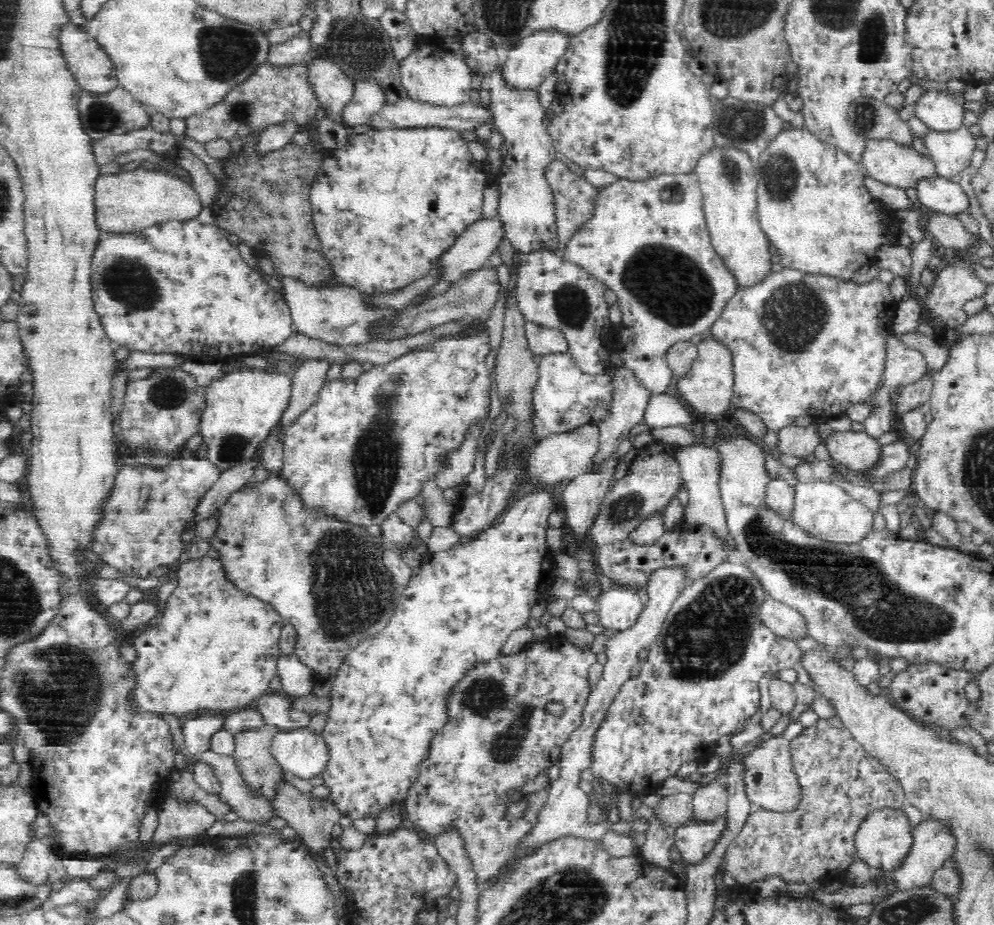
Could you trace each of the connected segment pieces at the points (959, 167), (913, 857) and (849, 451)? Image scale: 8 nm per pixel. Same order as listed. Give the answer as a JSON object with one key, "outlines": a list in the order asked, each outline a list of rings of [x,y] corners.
{"outlines":[[[[966,126],[946,132],[930,130],[922,140],[936,163],[939,177],[949,179],[970,167],[976,139]]],[[[923,816],[920,824],[911,831],[913,843],[908,856],[896,870],[890,872],[900,891],[930,884],[934,871],[941,867],[946,859],[953,856],[954,848],[956,848],[956,835],[952,833],[952,828],[938,817]]],[[[865,431],[835,432],[825,442],[835,464],[842,464],[864,477],[882,460],[882,444]]]]}

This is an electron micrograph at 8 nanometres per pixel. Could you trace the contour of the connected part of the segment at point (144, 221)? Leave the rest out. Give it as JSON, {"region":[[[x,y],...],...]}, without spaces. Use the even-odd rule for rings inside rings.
{"region":[[[128,170],[100,175],[95,182],[95,216],[101,233],[139,233],[166,221],[194,219],[203,209],[200,198],[190,183],[167,172]]]}

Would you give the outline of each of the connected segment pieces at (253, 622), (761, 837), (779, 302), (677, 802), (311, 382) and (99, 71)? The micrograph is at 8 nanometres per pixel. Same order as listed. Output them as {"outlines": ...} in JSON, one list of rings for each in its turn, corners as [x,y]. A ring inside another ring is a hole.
{"outlines":[[[[204,555],[202,558],[176,564],[170,573],[176,578],[176,588],[163,606],[160,622],[136,634],[133,639],[137,653],[136,661],[132,663],[137,681],[134,705],[139,710],[160,716],[170,714],[179,720],[204,712],[205,709],[225,714],[248,708],[252,700],[270,691],[269,683],[278,674],[276,660],[281,653],[279,636],[284,619],[274,605],[230,581],[220,556],[212,558]]],[[[839,717],[820,719],[817,726],[812,726],[811,728],[805,729],[802,734],[798,736],[798,738],[794,738],[794,740],[789,742],[789,753],[793,771],[797,774],[800,785],[803,788],[803,798],[801,799],[798,808],[796,808],[796,810],[792,810],[792,812],[776,813],[760,808],[752,809],[751,813],[746,819],[746,822],[744,822],[742,825],[742,828],[726,845],[725,853],[723,854],[723,861],[721,862],[720,866],[720,870],[722,872],[728,872],[728,874],[730,874],[730,878],[732,878],[732,880],[738,884],[750,885],[752,882],[763,880],[770,875],[780,876],[787,883],[794,881],[802,881],[808,885],[816,881],[835,883],[843,876],[846,869],[851,869],[856,860],[853,842],[854,835],[856,834],[858,827],[861,825],[861,822],[864,821],[870,813],[873,813],[876,810],[885,809],[886,807],[900,809],[907,804],[904,790],[902,789],[900,782],[898,782],[898,779],[895,776],[892,776],[879,760],[876,760],[876,758],[870,757],[866,754],[865,748],[860,743],[855,741],[852,733],[845,728],[845,725],[841,722]]],[[[776,267],[760,284],[750,286],[749,289],[738,289],[726,302],[718,320],[714,320],[706,334],[716,342],[723,344],[732,359],[733,385],[731,408],[745,410],[755,414],[767,426],[770,432],[778,433],[782,428],[793,424],[797,416],[845,416],[848,408],[853,404],[866,400],[884,374],[885,348],[887,347],[888,328],[891,328],[896,316],[898,301],[892,296],[887,283],[873,279],[868,283],[857,284],[852,279],[815,275],[788,267]]],[[[686,792],[662,796],[654,806],[654,816],[662,824],[680,828],[692,819],[692,803],[693,796]]],[[[307,359],[294,370],[292,396],[279,422],[276,434],[278,441],[283,443],[288,426],[292,426],[300,418],[300,414],[304,414],[318,402],[318,392],[324,386],[325,372],[329,366],[325,360]]],[[[71,22],[65,24],[59,34],[59,48],[67,68],[74,75],[82,91],[87,90],[91,93],[102,94],[119,86],[117,78],[114,76],[113,62],[102,45],[98,44],[84,27],[74,25]]]]}

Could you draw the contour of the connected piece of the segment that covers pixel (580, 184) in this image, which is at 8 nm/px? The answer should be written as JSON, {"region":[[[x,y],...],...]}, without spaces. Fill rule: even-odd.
{"region":[[[561,160],[552,161],[546,170],[546,179],[555,201],[555,216],[560,242],[568,238],[590,218],[591,200],[598,188],[592,187],[578,174],[571,172]]]}

